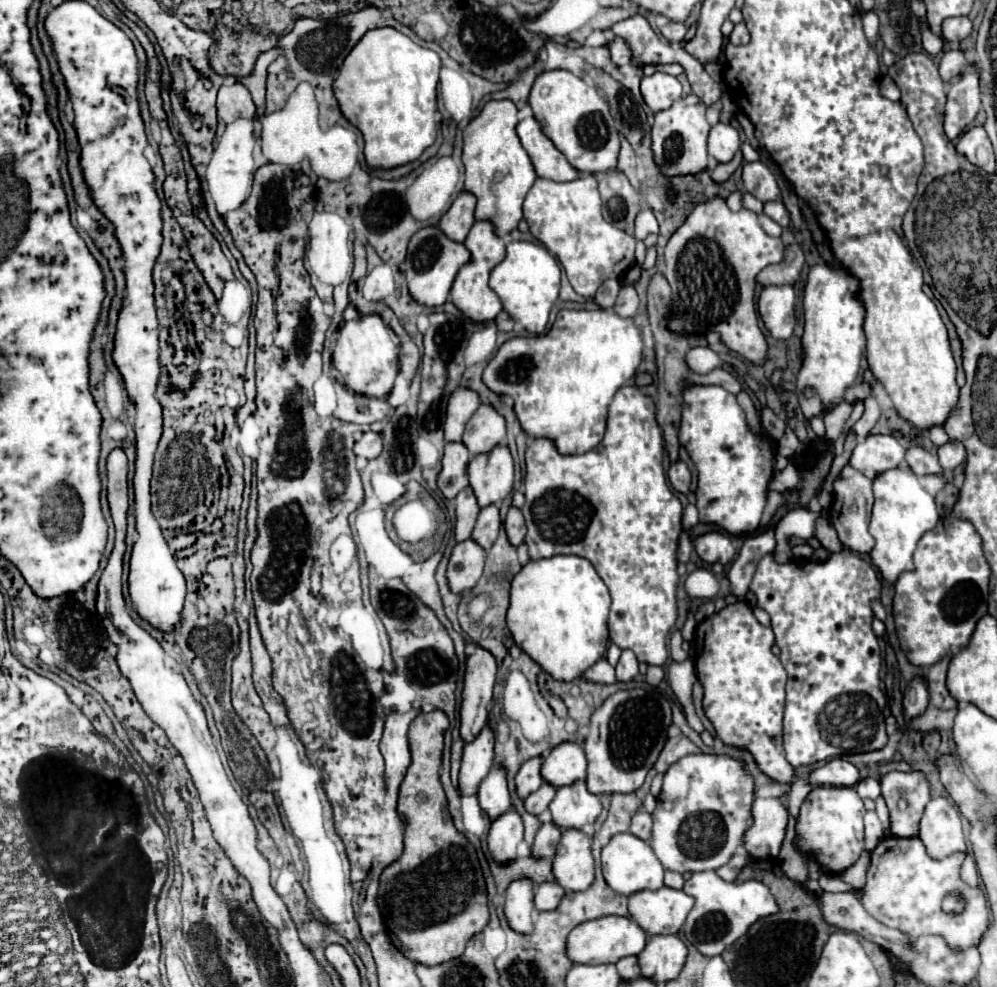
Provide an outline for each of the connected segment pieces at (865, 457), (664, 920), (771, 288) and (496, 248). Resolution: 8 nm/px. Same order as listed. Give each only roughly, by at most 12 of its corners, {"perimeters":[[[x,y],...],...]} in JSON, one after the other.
{"perimeters":[[[892,435],[858,441],[850,465],[866,477],[894,469],[904,447]],[[662,887],[628,897],[648,933],[678,933],[694,901]],[[768,285],[758,313],[774,339],[794,331],[792,285]],[[476,221],[464,241],[450,301],[476,323],[502,311],[488,275],[506,257],[492,223]]]}

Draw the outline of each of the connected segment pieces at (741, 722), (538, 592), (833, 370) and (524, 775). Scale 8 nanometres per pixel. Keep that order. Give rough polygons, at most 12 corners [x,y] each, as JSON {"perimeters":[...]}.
{"perimeters":[[[746,603],[698,625],[718,737],[792,783],[786,673]],[[576,555],[512,579],[514,643],[558,681],[606,655],[608,587]],[[816,265],[804,289],[796,397],[844,401],[866,351],[858,281]],[[534,757],[514,779],[516,793],[526,799],[542,785],[542,757]]]}

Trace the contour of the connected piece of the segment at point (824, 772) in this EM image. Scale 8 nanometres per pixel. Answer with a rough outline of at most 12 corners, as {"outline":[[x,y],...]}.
{"outline":[[832,759],[808,775],[810,785],[852,787],[858,769]]}

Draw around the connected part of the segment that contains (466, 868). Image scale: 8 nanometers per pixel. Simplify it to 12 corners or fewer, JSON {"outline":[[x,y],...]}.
{"outline":[[418,713],[400,785],[404,851],[378,907],[410,961],[488,925],[486,885],[440,783],[448,719]]}

